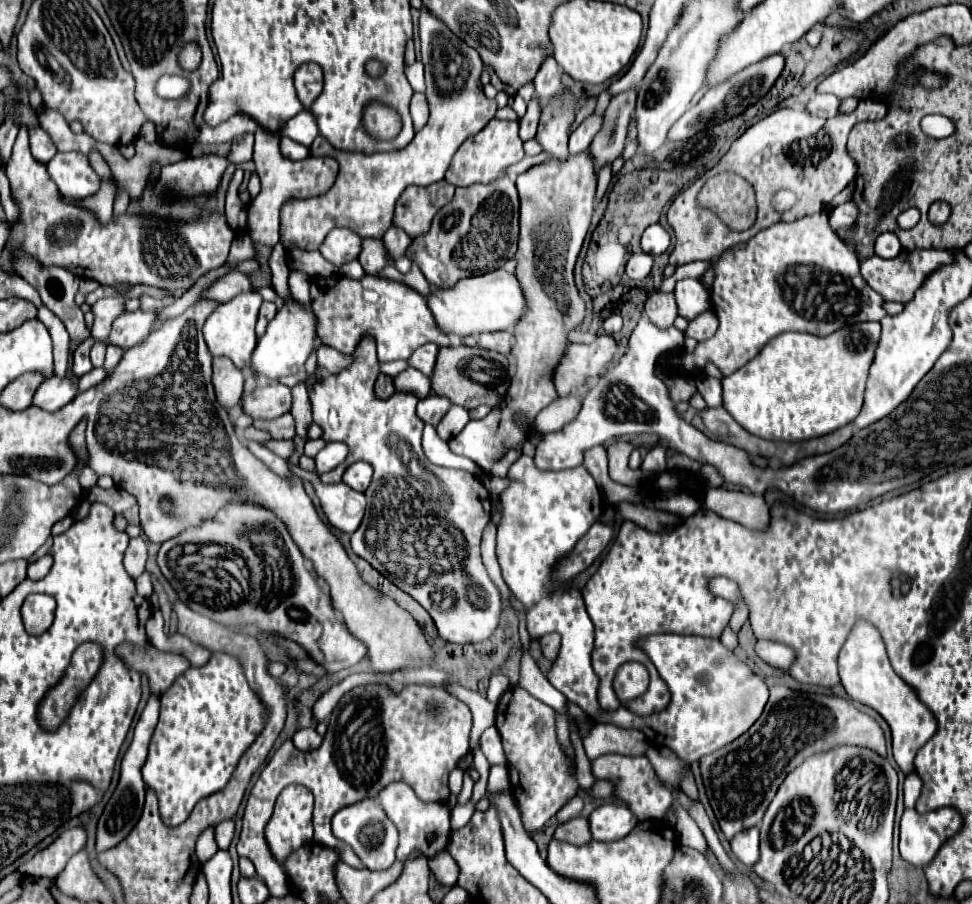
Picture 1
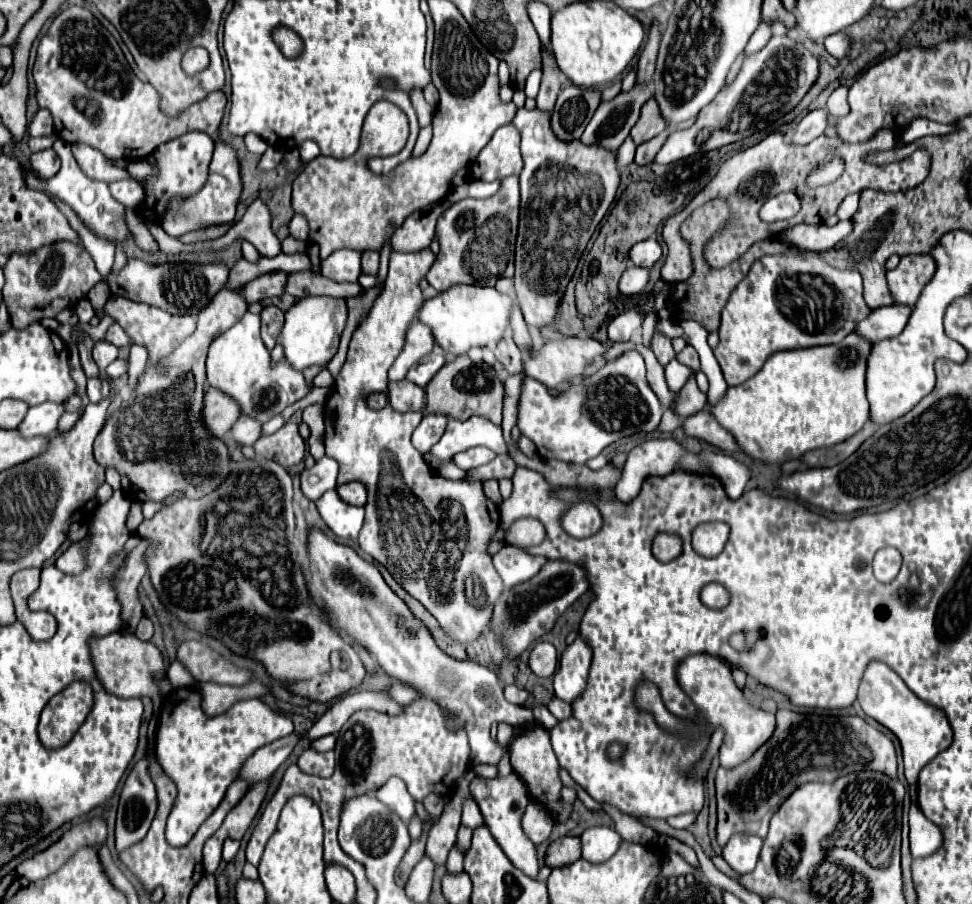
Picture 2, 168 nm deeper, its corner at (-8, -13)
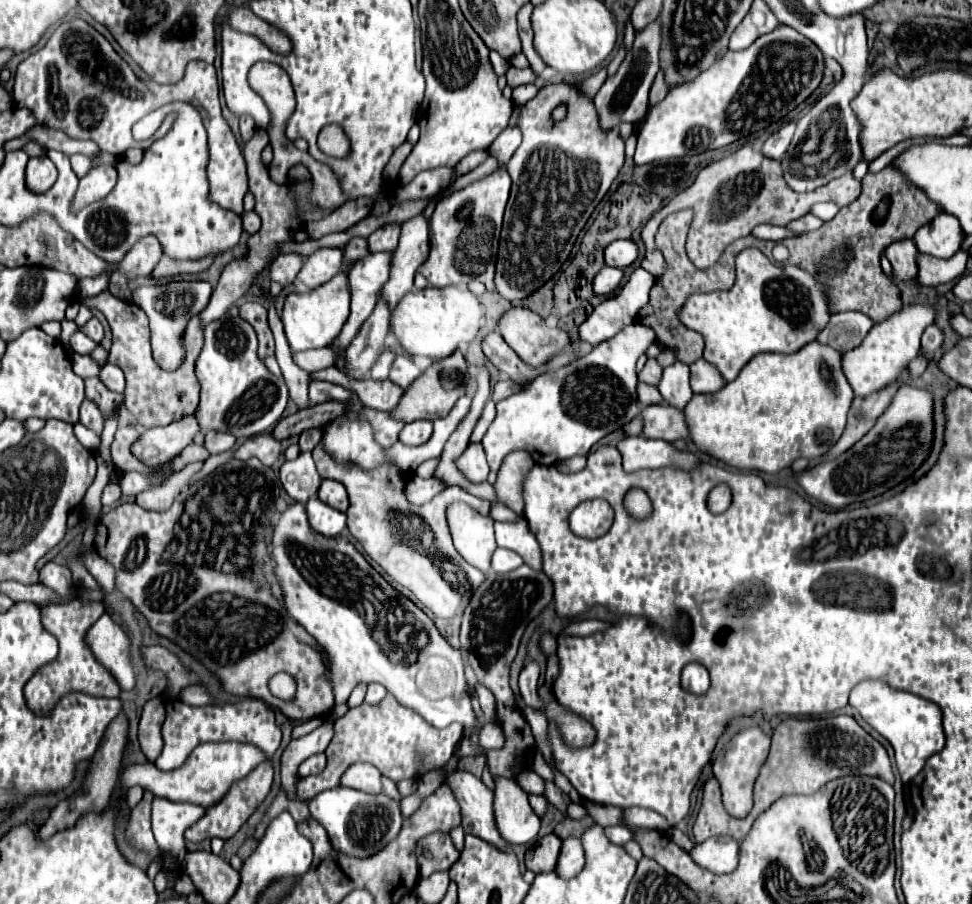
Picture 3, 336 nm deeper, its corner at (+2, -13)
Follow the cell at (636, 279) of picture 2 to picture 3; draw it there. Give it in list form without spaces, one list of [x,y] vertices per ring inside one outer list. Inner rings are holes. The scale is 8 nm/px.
[[[605,265],[605,267],[601,267],[601,271],[593,279],[593,291],[597,295],[611,295],[619,287],[621,279],[623,279],[623,271],[621,269]]]

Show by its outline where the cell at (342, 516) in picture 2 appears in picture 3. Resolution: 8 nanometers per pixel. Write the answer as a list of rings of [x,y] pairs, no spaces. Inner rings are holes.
[[[311,497],[305,505],[309,515],[309,525],[313,531],[325,535],[325,537],[337,537],[345,527],[345,513],[325,505],[317,497]]]

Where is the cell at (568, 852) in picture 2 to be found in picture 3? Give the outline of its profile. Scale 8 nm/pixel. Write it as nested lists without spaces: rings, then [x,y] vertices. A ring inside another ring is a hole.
[[[557,835],[541,837],[525,855],[525,867],[533,873],[549,873],[557,865],[557,857],[561,851],[561,839]]]

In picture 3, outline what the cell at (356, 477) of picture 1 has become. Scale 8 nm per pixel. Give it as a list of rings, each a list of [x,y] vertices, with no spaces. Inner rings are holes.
[[[323,479],[317,495],[319,495],[319,499],[323,499],[323,503],[327,503],[329,507],[335,507],[339,511],[347,511],[347,507],[349,507],[347,491],[345,491],[343,483],[339,483],[339,481]]]

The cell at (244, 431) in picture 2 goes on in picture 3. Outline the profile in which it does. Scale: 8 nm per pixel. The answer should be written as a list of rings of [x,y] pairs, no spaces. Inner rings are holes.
[[[207,431],[205,433],[205,443],[203,447],[211,453],[211,455],[217,455],[217,453],[223,453],[227,449],[233,447],[233,435],[229,433],[219,433],[219,431]]]

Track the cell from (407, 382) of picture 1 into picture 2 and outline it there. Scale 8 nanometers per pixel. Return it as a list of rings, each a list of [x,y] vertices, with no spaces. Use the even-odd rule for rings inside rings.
[[[403,379],[389,383],[389,405],[397,411],[423,411],[425,409],[425,389]]]

